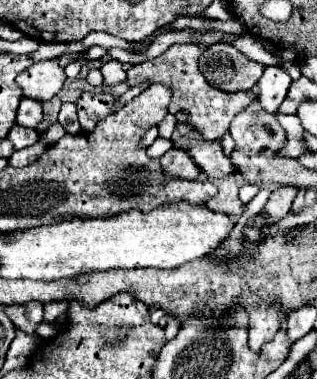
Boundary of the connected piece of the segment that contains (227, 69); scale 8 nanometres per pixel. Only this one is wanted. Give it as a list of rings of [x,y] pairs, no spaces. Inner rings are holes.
[[[229,43],[209,45],[199,57],[199,71],[207,83],[227,93],[251,89],[259,81],[263,69],[261,63],[247,59]]]

